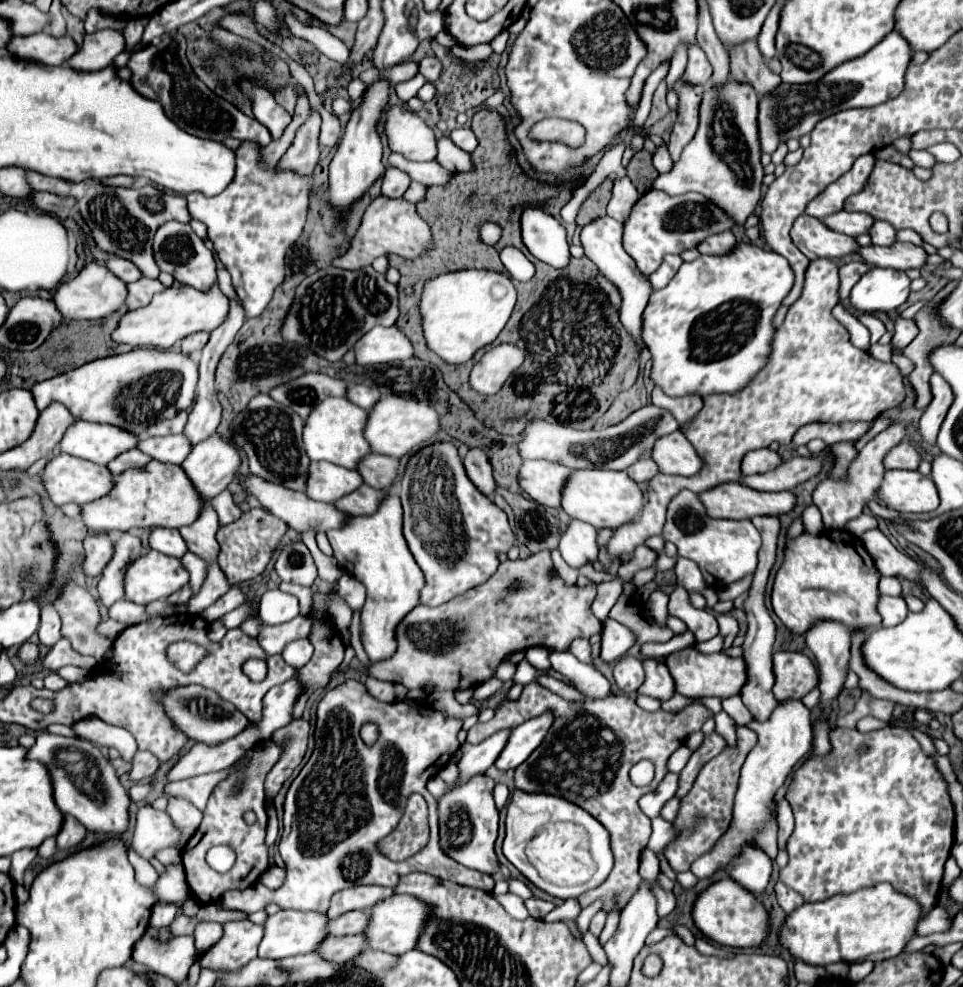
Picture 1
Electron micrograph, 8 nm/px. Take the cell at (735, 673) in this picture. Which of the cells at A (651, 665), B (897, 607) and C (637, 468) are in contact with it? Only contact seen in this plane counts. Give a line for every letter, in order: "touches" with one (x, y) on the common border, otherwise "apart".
A: touches (670, 675)
B: apart
C: apart

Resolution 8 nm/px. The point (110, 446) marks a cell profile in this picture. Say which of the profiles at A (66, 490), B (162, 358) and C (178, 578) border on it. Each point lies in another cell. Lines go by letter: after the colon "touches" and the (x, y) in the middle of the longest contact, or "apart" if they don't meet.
A: touches (83, 458)
B: touches (111, 424)
C: apart

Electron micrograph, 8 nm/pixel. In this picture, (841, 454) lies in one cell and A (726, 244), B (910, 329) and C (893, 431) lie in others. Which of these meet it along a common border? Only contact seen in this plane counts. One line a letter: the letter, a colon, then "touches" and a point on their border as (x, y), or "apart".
A: apart
B: apart
C: touches (845, 471)

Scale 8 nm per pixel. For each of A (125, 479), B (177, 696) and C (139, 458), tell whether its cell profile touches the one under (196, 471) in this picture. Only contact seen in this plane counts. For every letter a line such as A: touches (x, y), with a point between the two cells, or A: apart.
A: touches (192, 484)
B: apart
C: apart

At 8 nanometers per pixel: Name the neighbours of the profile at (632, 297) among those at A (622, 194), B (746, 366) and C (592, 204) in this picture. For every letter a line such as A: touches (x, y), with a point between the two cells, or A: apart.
A: touches (615, 219)
B: touches (642, 320)
C: touches (593, 219)

